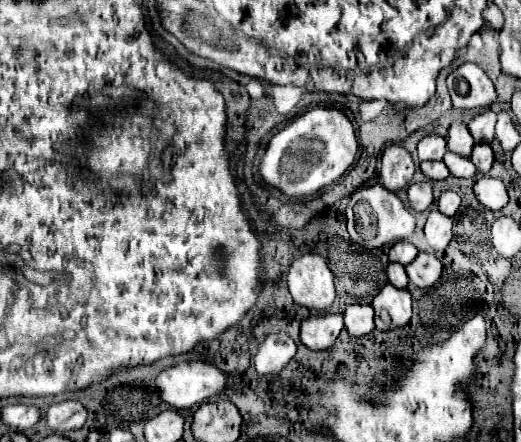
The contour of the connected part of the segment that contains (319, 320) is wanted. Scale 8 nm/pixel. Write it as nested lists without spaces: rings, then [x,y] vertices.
[[[312,314],[300,324],[300,340],[310,350],[326,350],[344,328],[342,314]]]

